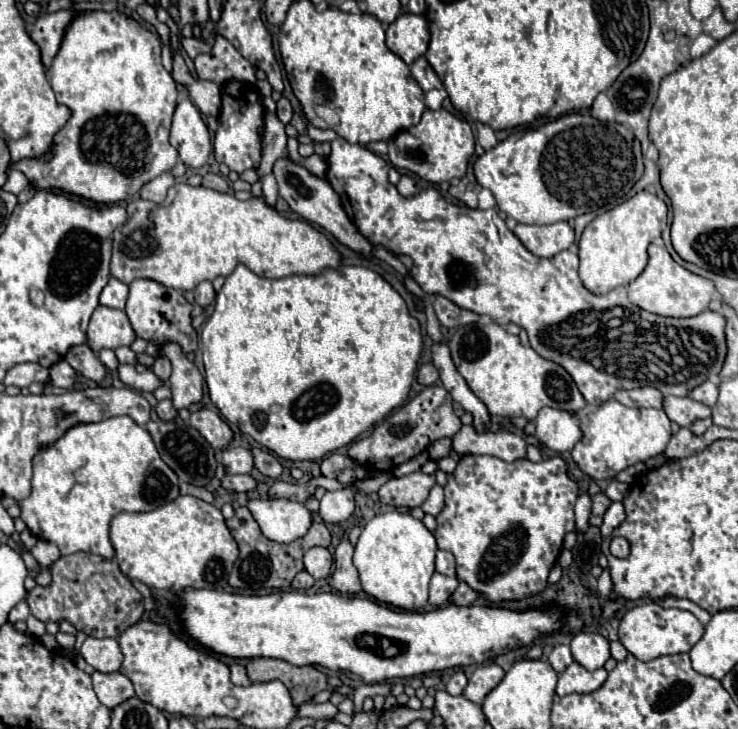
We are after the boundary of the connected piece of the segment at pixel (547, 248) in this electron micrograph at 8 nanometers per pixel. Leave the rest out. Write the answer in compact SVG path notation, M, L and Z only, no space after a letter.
M566 223L552 225L516 225L516 237L522 245L538 257L554 257L556 253L568 249L574 243L574 229Z

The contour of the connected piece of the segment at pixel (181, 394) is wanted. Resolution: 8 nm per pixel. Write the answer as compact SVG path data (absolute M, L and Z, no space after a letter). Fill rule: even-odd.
M166 341L162 347L164 355L172 361L172 375L168 379L172 389L172 403L176 409L186 409L192 403L198 403L204 395L204 377L198 367L186 359L180 345Z

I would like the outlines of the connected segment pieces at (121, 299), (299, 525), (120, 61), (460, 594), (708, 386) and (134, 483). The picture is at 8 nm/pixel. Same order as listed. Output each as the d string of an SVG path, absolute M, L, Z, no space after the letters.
M112 277L108 285L100 293L100 305L104 307L114 307L114 309L124 309L128 297L128 285Z
M250 499L248 509L258 521L262 533L276 543L292 543L308 533L312 515L298 503L288 499Z
M78 11L70 25L66 27L66 33L64 33L64 39L62 39L62 45L60 45L60 51L56 53L50 69L48 69L48 79L50 79L50 85L56 93L56 99L58 103L66 105L70 111L72 111L72 117L70 121L66 123L66 127L62 131L56 133L54 137L54 149L52 149L52 159L48 161L42 161L42 159L34 159L34 161L18 161L14 163L12 167L14 169L20 169L28 181L36 187L36 189L62 189L66 193L74 193L78 197L84 197L84 199L92 199L96 203L118 203L118 201L124 201L132 195L136 195L140 191L140 187L144 183L148 183L150 179L154 179L156 175L164 173L164 171L170 171L170 165L174 167L176 161L178 161L178 153L176 149L168 143L168 133L170 133L170 123L172 123L172 113L176 109L176 103L178 103L178 91L176 91L176 83L174 79L170 77L170 73L162 67L162 61L160 61L160 49L162 49L162 43L158 39L156 33L148 31L146 27L142 27L136 19L128 17L126 13L120 13L120 11Z
M460 583L460 585L456 587L456 591L452 593L452 597L450 597L450 603L460 605L460 607L468 607L468 605L472 605L476 599L478 599L478 593L472 591L466 583Z
M706 381L706 383L702 383L700 387L692 389L688 395L690 395L694 401L700 401L700 403L712 407L712 405L716 403L716 399L718 399L718 387L716 387L712 381Z
M110 417L100 423L76 425L66 431L54 445L44 449L34 459L34 477L32 493L20 501L22 521L28 529L42 541L54 543L62 555L72 555L78 551L96 553L106 561L114 559L114 547L110 543L110 521L116 513L144 513L156 507L162 507L178 497L178 477L162 461L150 433L136 425L130 417Z

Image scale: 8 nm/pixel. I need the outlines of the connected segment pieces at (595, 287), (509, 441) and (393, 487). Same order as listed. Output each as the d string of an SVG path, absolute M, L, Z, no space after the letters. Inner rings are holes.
M640 191L632 199L624 201L612 211L598 215L580 237L580 279L588 291L594 295L606 295L614 287L632 283L648 263L648 245L660 237L662 221L658 209L666 207L662 199L652 193Z
M472 425L462 427L454 435L454 451L458 455L494 455L502 461L526 459L526 441L516 433L476 433Z
M422 471L404 475L404 477L392 477L388 483L384 483L378 489L378 497L382 503L392 505L392 507L420 507L430 489L436 485L436 477L434 475L426 475Z

